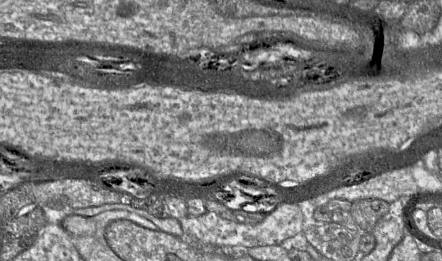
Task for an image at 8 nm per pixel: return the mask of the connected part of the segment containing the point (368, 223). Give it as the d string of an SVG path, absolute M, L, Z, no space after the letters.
M333 199L326 204L326 209L350 210L356 224L364 232L372 232L377 222L388 212L389 203L380 199L361 199L349 202L345 199Z

